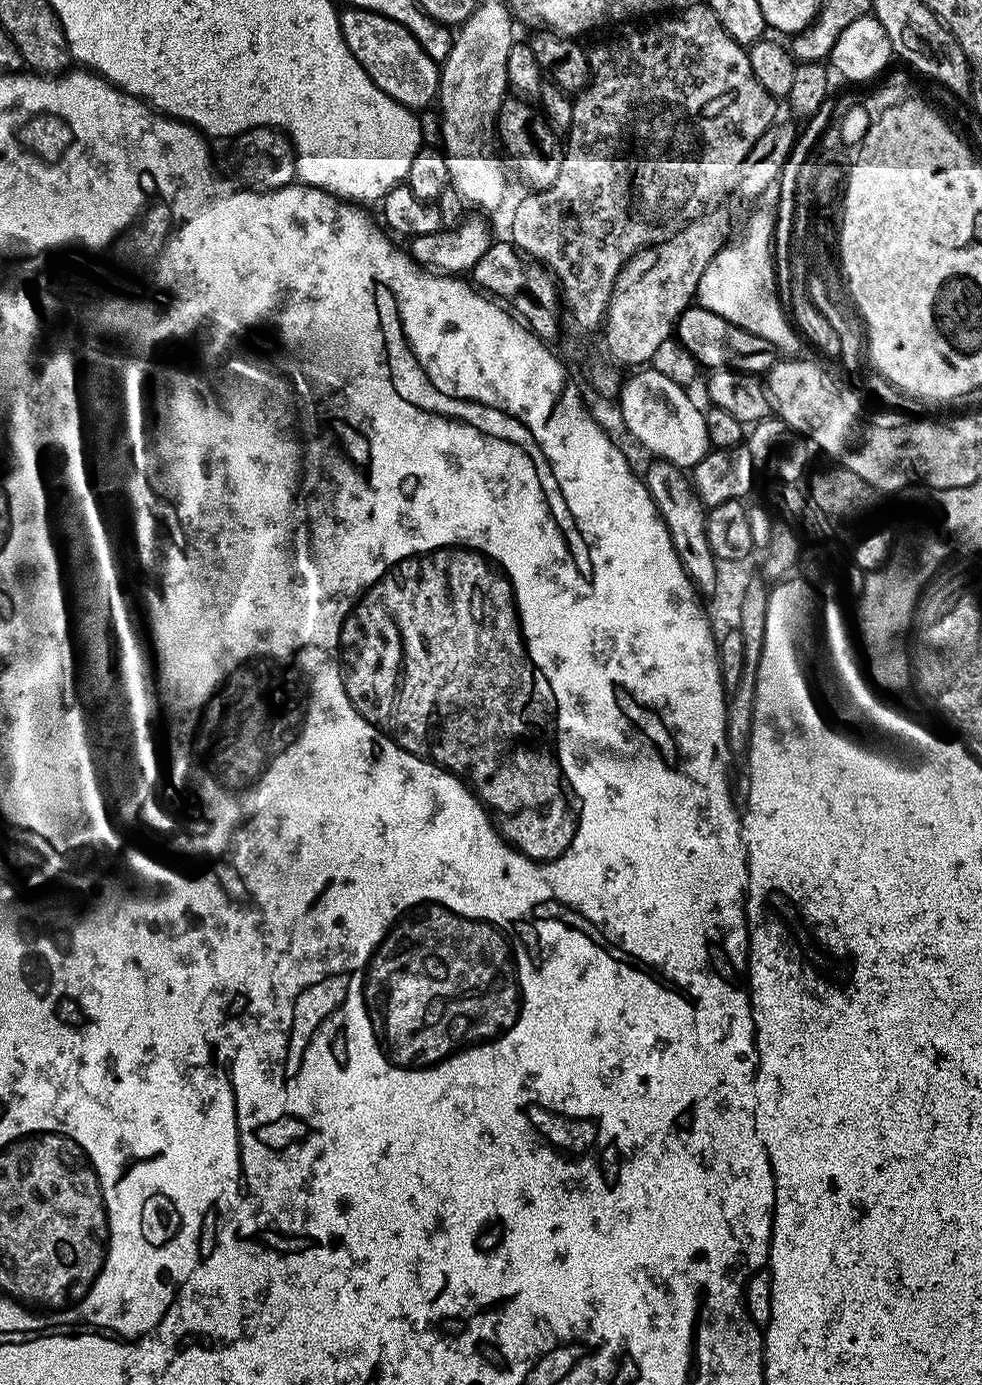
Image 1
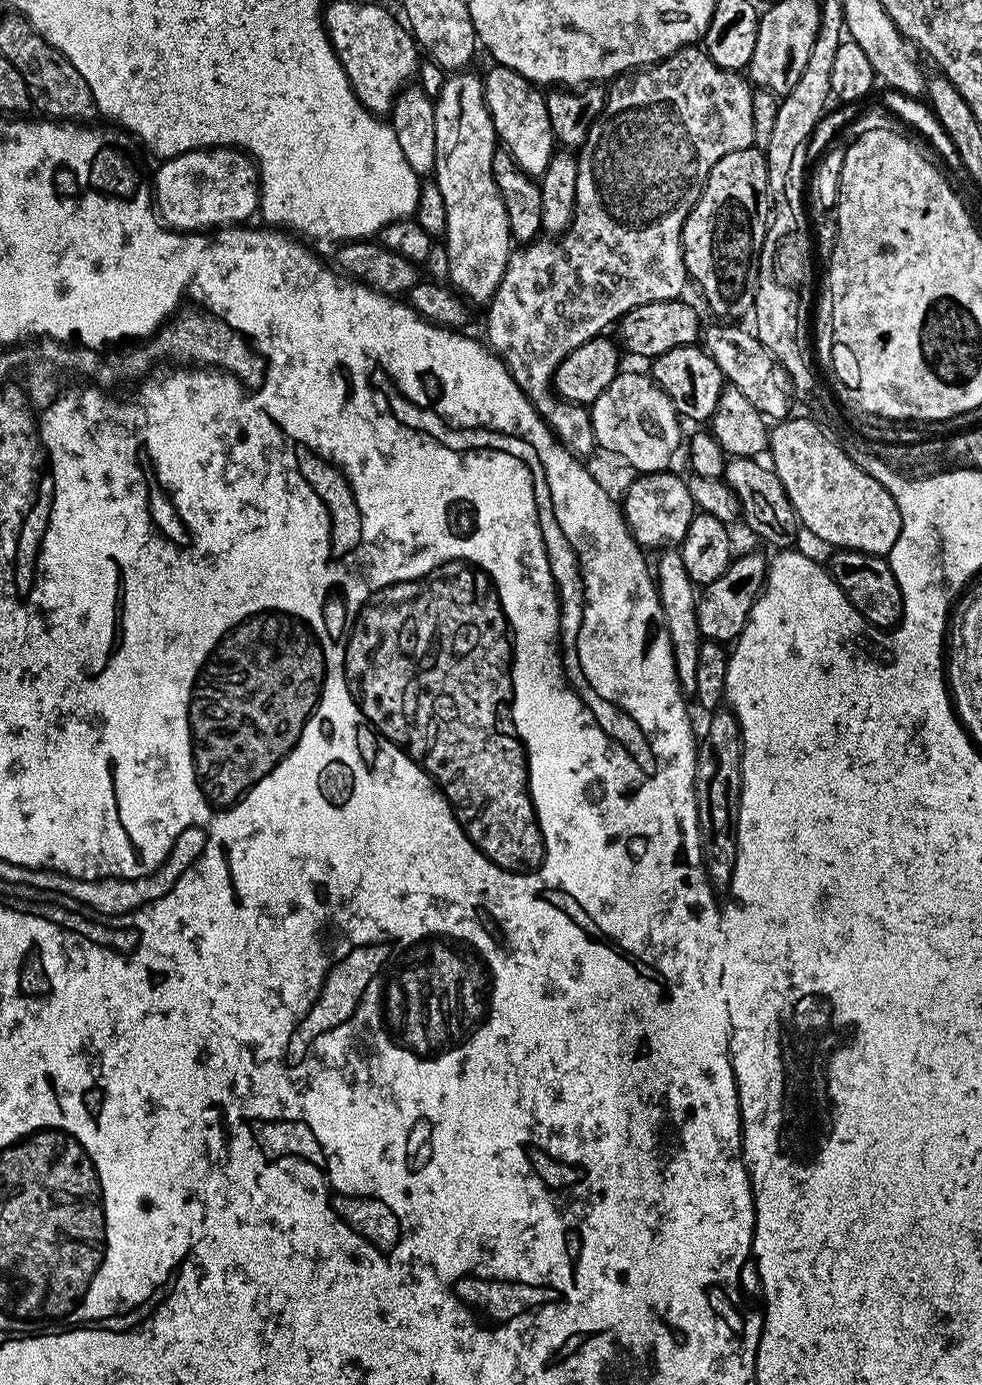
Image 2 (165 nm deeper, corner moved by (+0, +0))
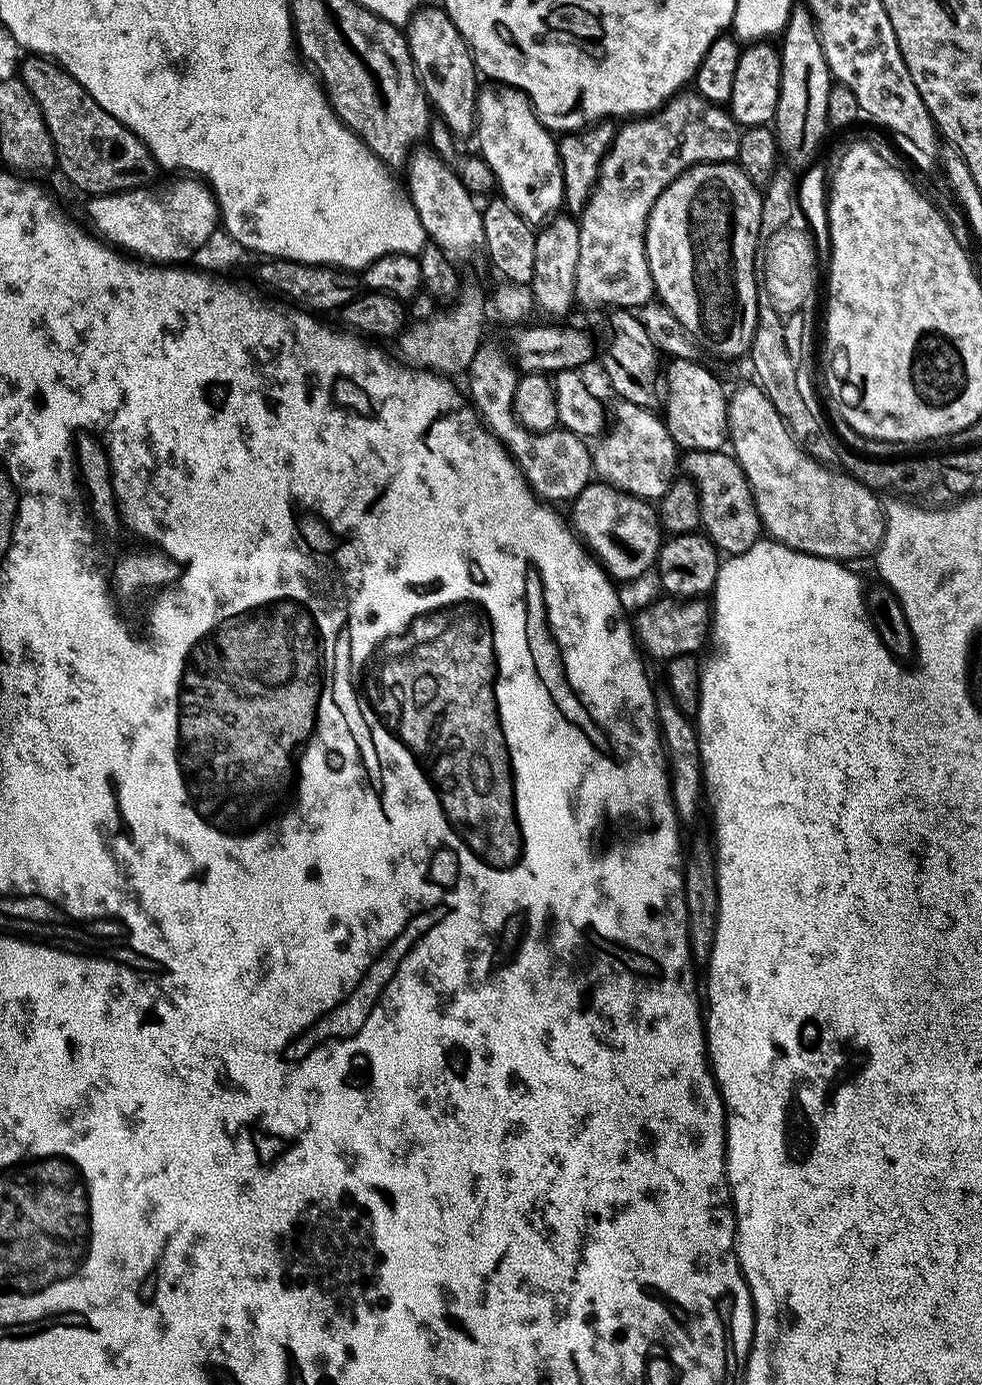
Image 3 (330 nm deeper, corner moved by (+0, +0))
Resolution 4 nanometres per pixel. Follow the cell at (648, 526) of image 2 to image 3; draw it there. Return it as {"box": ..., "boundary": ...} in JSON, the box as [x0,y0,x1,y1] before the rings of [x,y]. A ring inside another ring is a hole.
{"box":[570,482,662,581],"boundary":[[[603,482],[588,484],[571,501],[570,523],[585,548],[595,556],[613,581],[636,580],[656,563],[662,529],[658,512],[649,501],[622,492]]]}

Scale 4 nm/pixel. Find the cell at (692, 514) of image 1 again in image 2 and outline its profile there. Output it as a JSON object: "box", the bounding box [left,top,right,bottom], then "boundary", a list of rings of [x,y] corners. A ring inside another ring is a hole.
{"box":[654,546,701,693],"boundary":[[[668,546],[659,553],[654,560],[654,579],[656,592],[660,596],[660,615],[666,631],[670,634],[676,680],[685,693],[696,692],[696,678],[698,675],[698,650],[700,649],[701,634],[698,630],[696,617],[696,601],[698,599],[697,585],[690,578],[686,570],[686,562],[682,562],[679,547]]]}

